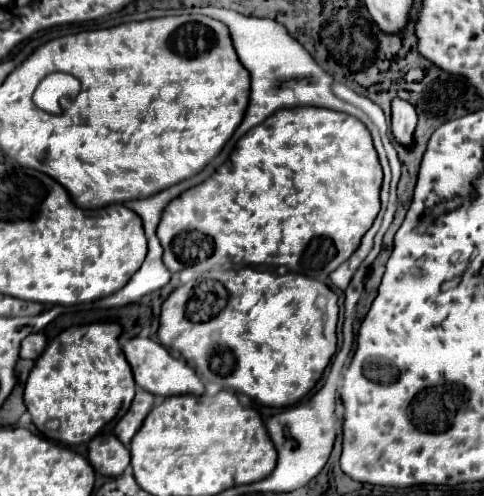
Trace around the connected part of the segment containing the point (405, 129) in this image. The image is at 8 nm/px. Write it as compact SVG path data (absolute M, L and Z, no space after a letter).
M402 98L392 100L392 134L394 138L408 146L412 144L412 134L416 128L416 110Z

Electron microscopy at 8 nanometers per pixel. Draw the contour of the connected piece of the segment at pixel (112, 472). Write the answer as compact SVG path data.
M100 434L88 444L88 462L98 474L114 478L130 464L130 450L114 434Z

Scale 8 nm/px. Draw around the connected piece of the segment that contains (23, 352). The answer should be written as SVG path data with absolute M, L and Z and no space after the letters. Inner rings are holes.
M30 334L24 338L22 348L20 348L20 358L30 358L36 360L46 348L46 336L44 334Z

